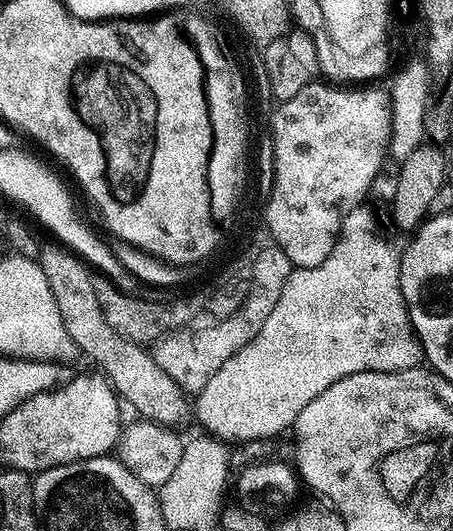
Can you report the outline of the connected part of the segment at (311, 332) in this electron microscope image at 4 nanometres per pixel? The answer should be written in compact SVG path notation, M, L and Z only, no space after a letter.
M361 205L344 218L334 249L330 249L330 257L326 257L322 265L293 269L286 285L282 285L278 305L274 305L270 317L266 317L262 329L258 329L258 337L242 345L195 396L194 415L200 418L209 436L229 445L275 440L276 435L287 432L302 409L318 397L318 393L330 389L334 381L367 371L401 371L419 367L424 362L424 349L402 297L400 255L380 232L375 213L368 205Z

